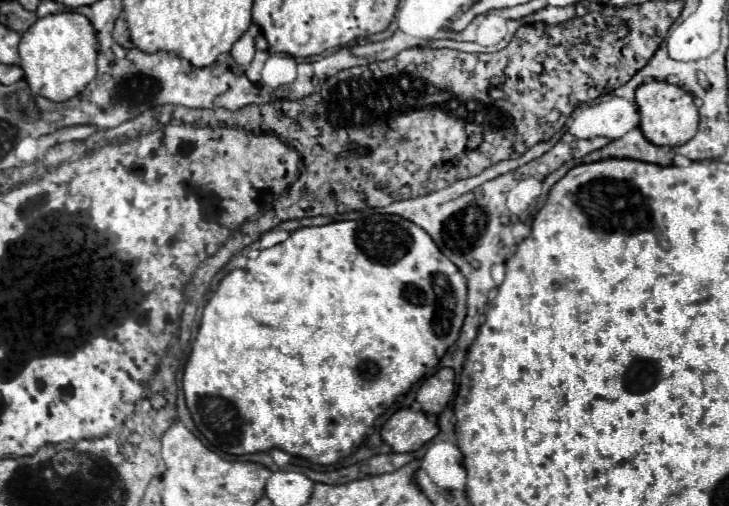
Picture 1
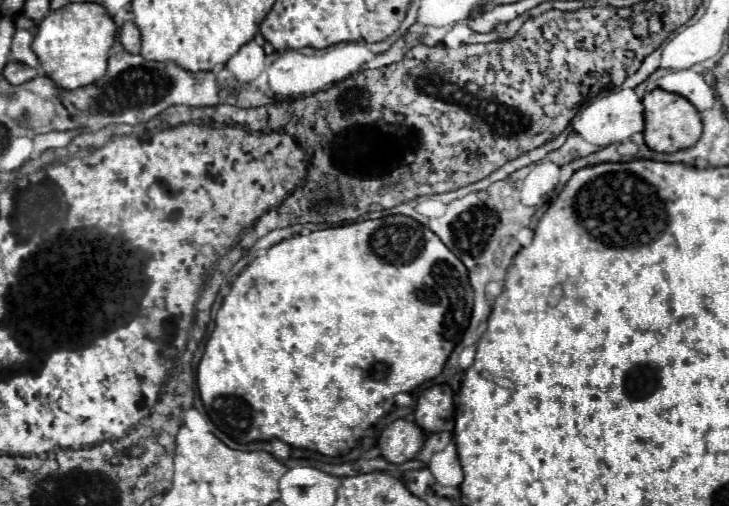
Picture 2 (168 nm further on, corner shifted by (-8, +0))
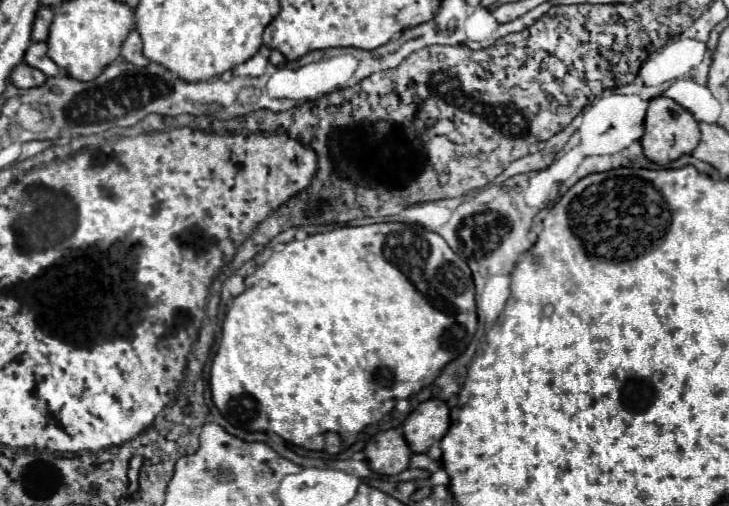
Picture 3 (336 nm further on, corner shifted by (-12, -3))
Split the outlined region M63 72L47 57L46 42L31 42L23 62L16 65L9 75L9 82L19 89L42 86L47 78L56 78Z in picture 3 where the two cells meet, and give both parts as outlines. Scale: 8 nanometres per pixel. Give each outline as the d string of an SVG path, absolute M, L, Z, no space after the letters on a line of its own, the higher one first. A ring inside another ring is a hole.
M31 42L26 49L23 62L42 71L47 78L56 78L63 74L60 67L47 57L46 42Z
M22 62L16 67L9 75L9 82L13 83L14 86L19 89L31 89L31 87L42 86L47 80L46 75L42 71L30 67L26 62Z

